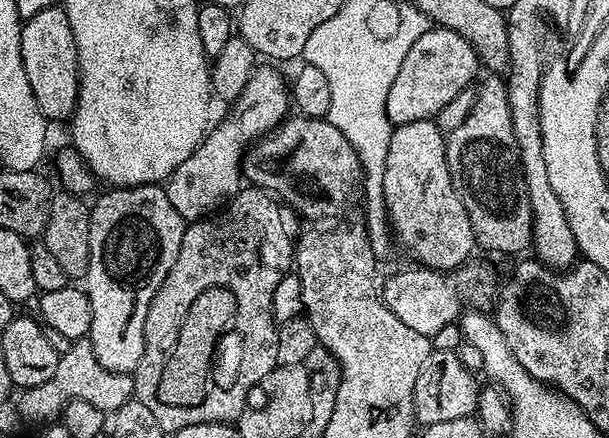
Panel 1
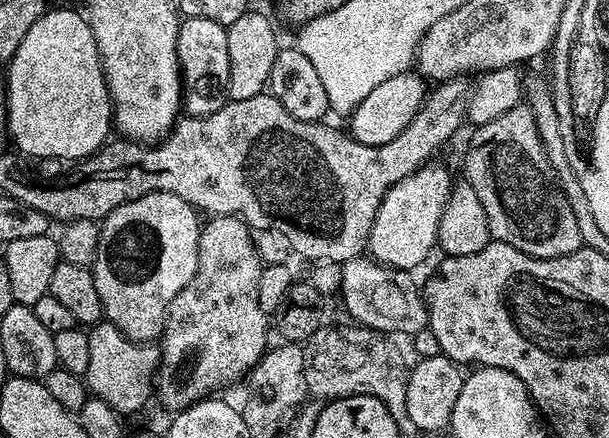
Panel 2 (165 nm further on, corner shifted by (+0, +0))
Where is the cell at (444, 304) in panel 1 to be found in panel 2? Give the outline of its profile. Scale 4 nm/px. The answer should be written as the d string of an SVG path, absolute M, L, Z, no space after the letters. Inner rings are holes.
M361 254L339 265L340 287L338 297L348 311L349 321L376 332L397 334L405 332L412 338L416 332L428 327L428 308L421 289L402 268L378 264L371 255Z

